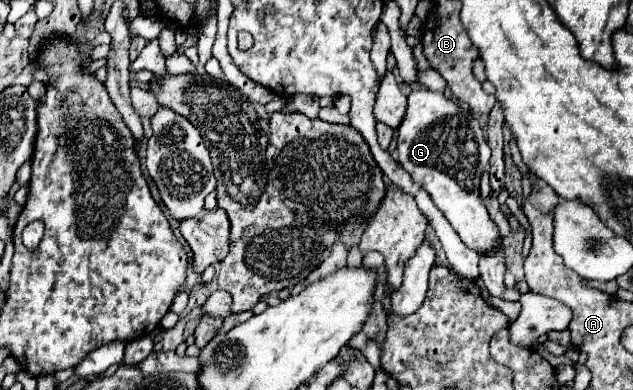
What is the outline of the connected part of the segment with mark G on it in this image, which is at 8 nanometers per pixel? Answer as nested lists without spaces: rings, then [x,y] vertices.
[[[413,90],[407,100],[405,118],[397,128],[399,164],[411,174],[413,182],[429,192],[461,240],[477,252],[487,252],[499,240],[499,230],[479,198],[479,178],[491,150],[477,118],[453,100],[447,100],[441,92]]]

